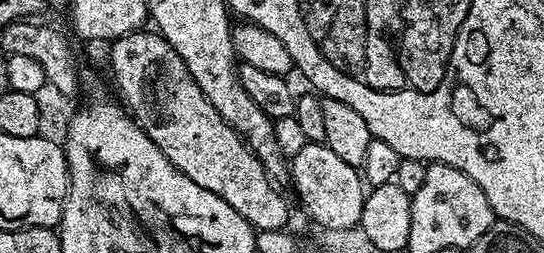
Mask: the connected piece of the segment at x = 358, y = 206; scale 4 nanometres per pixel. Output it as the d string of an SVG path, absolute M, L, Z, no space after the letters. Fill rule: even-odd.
M309 142L291 155L288 166L298 196L306 206L311 218L323 229L340 229L349 232L362 220L362 205L366 202L364 178L355 167L344 164L336 152L324 142Z

